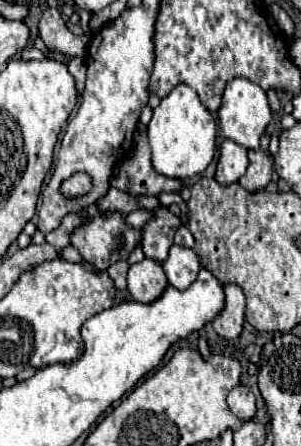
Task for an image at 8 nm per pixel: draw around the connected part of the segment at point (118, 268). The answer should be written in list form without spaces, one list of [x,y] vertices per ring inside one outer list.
[[[117,261],[107,269],[107,275],[113,279],[117,289],[127,289],[127,261]]]

